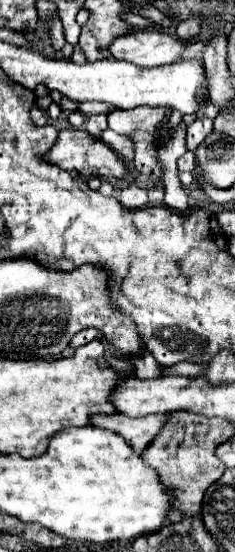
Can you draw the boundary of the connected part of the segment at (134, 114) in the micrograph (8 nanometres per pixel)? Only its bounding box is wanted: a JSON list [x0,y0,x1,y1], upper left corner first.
[108,106,172,136]

